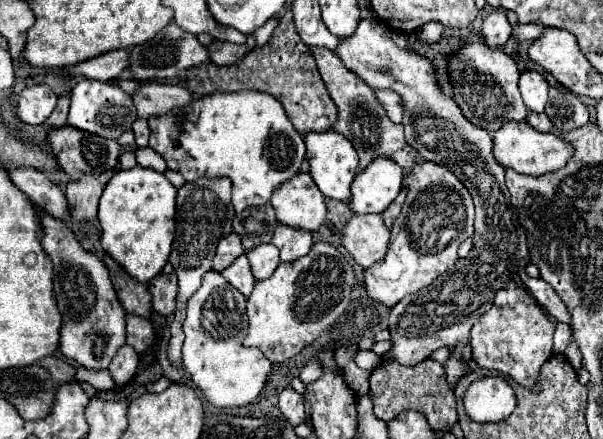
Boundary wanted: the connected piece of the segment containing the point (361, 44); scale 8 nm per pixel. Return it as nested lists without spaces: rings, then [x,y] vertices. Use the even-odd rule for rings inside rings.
[[[361,20],[351,36],[339,40],[335,54],[373,88],[391,88],[401,96],[405,106],[403,126],[407,144],[415,148],[423,160],[451,168],[475,202],[477,218],[469,256],[459,258],[451,272],[439,276],[423,290],[407,294],[391,308],[389,330],[393,348],[385,358],[415,366],[443,346],[469,344],[469,330],[491,310],[495,294],[513,280],[519,270],[527,268],[529,250],[525,232],[505,186],[505,168],[493,156],[493,138],[487,130],[475,128],[461,114],[453,98],[441,94],[433,76],[433,66],[425,58],[411,50],[397,48],[389,30],[385,30],[385,24],[377,20]],[[475,258],[479,264],[475,264]]]

